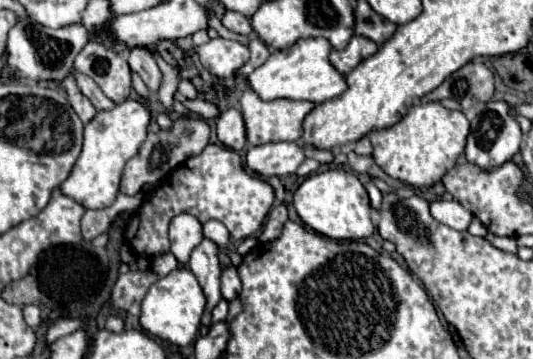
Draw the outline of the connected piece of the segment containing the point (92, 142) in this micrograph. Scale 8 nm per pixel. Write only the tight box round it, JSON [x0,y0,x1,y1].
[60,101,150,209]

